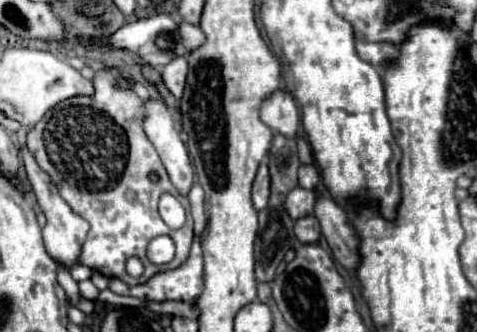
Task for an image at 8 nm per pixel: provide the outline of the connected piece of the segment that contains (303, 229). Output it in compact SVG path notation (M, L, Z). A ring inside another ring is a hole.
M314 216L298 218L294 224L294 234L302 244L314 244L320 238L320 224Z

